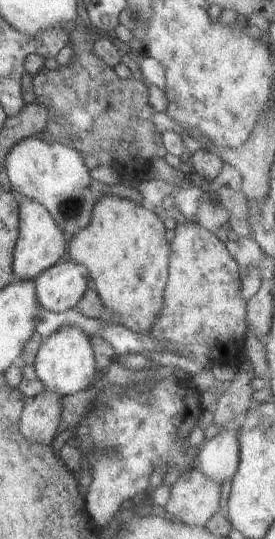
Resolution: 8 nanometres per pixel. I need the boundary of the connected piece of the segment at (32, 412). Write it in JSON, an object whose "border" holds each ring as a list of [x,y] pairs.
{"border":[[[44,390],[34,399],[26,400],[20,414],[19,426],[28,443],[52,444],[62,420],[62,397],[54,391]]]}

